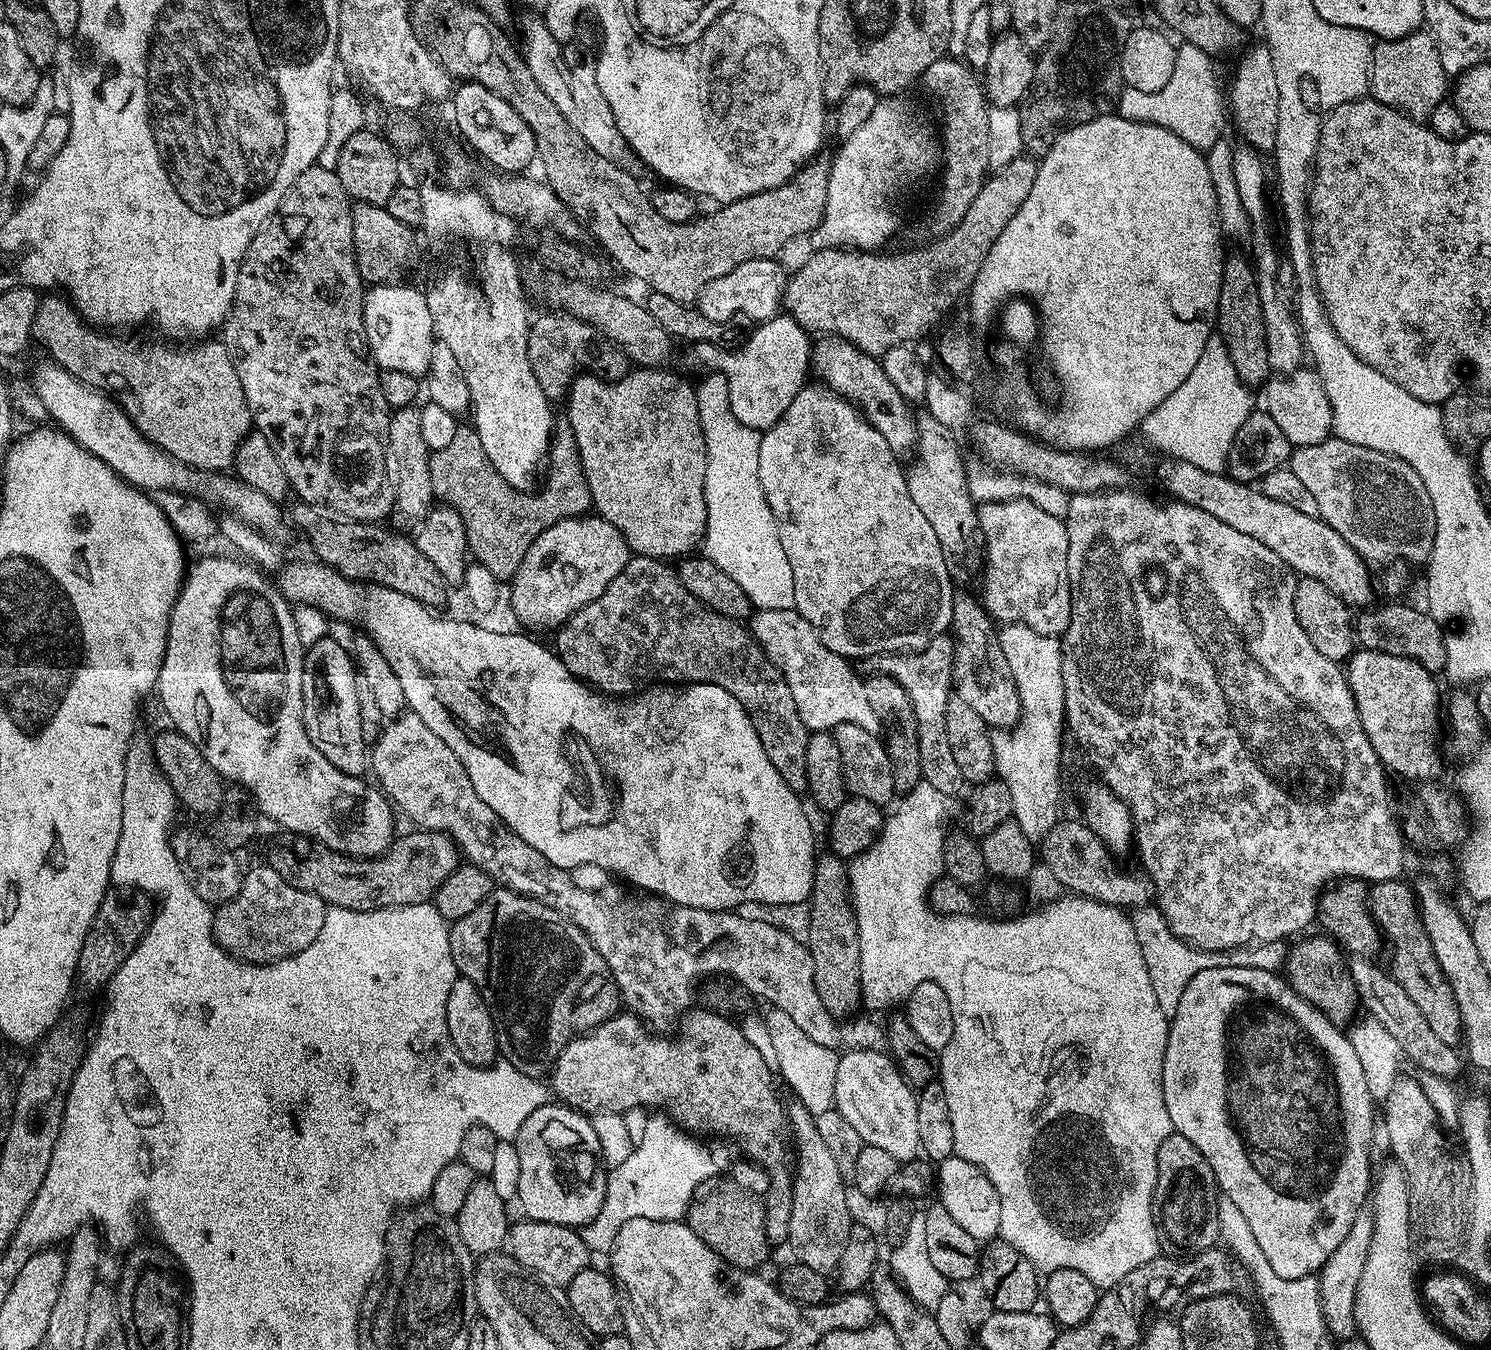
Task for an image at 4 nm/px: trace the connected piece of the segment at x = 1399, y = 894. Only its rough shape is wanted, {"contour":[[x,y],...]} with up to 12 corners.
{"contour":[[1400,878],[1367,889],[1390,975],[1435,1036],[1459,1045],[1454,996]]}

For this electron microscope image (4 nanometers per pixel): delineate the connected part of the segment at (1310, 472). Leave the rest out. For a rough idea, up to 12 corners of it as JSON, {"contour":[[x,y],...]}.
{"contour":[[1339,438],[1290,467],[1365,561],[1427,561],[1414,466]]}

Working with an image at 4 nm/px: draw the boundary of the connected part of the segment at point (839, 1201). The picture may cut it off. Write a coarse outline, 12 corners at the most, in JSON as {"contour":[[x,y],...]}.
{"contour":[[787,1109],[795,1263],[835,1273],[854,1223],[815,1119]]}

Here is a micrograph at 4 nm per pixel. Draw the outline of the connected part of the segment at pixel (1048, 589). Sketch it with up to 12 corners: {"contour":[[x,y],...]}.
{"contour":[[979,505],[982,602],[1001,625],[1063,637],[1063,519]]}

